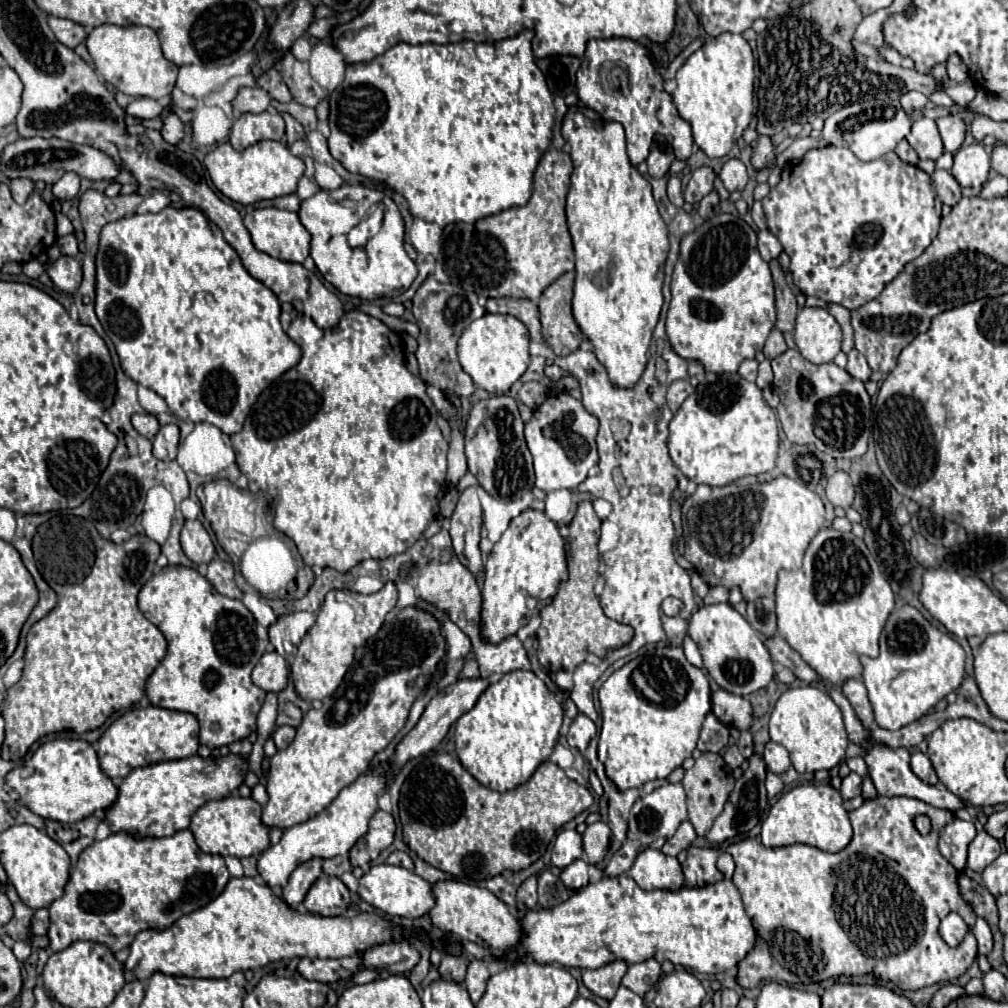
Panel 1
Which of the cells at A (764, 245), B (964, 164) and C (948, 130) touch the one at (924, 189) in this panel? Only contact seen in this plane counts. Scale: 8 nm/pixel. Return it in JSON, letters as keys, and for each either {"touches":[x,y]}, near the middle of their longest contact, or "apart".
{"A":{"touches":[776,236]},"B":"apart","C":"apart"}

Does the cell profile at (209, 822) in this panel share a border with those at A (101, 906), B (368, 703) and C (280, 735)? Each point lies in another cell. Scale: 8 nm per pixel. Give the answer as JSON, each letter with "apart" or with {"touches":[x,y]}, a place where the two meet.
{"A":{"touches":[200,848]},"B":{"touches":[261,819]},"C":"apart"}

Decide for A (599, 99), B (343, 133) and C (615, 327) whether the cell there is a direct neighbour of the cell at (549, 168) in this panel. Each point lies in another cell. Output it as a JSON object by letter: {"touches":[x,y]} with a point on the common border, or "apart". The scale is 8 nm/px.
{"A":"apart","B":{"touches":[506,208]},"C":{"touches":[565,211]}}

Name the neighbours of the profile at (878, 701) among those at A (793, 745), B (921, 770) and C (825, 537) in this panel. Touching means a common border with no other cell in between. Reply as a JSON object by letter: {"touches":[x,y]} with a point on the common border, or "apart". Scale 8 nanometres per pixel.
{"A":"apart","B":"apart","C":{"touches":[878,645]}}

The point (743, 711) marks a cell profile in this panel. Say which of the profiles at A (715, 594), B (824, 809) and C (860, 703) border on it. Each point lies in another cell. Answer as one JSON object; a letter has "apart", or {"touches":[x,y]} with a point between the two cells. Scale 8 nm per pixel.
{"A":"apart","B":"apart","C":"apart"}

